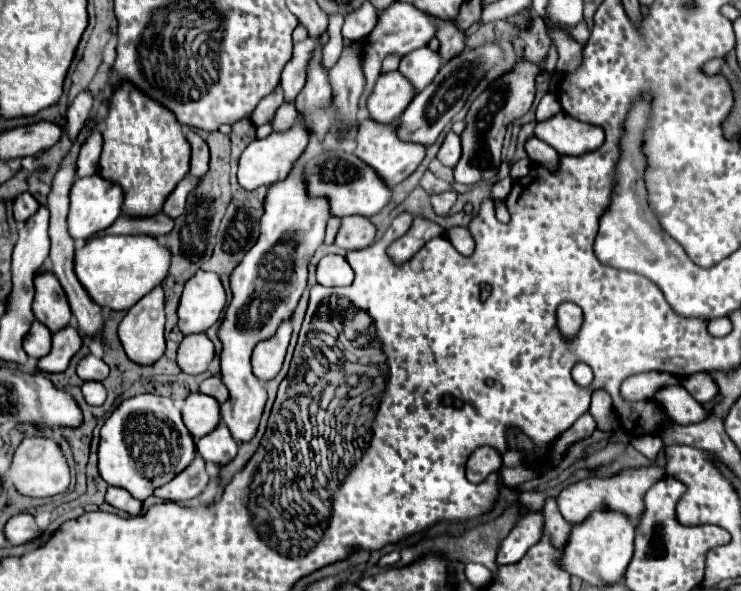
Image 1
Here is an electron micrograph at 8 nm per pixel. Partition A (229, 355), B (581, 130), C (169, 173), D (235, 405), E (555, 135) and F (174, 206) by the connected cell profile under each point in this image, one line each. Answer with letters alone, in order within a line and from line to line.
A D
B E
C
F

